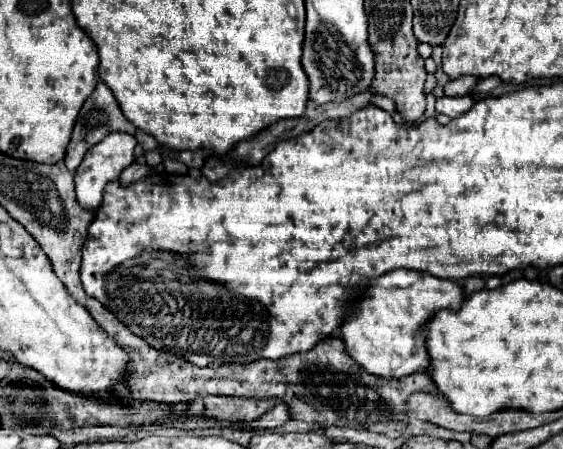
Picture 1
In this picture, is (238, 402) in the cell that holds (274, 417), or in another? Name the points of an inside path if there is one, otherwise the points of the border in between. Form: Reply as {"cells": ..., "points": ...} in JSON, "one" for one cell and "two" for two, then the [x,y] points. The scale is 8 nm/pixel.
{"cells":"two","points":[[244,426],[249,421],[259,419],[269,409],[273,409],[280,400]]}

